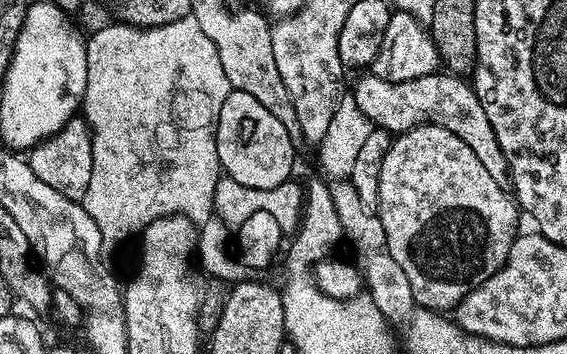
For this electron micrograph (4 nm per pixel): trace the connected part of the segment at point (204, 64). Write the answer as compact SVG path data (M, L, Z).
M186 17L158 27L134 27L132 23L113 21L109 26L92 32L85 40L85 48L87 49L87 89L83 100L83 118L89 124L91 133L91 185L87 185L83 202L87 213L91 213L91 221L99 225L99 233L103 233L106 244L121 243L132 235L133 238L140 236L145 227L151 225L151 221L168 215L186 215L192 223L198 225L205 223L215 215L213 198L216 183L223 176L217 148L217 122L219 109L223 109L223 101L231 90L227 73L223 73L223 65L219 61L219 52L215 49L215 44L207 38L207 33L203 33L203 29L199 29L199 21Z

